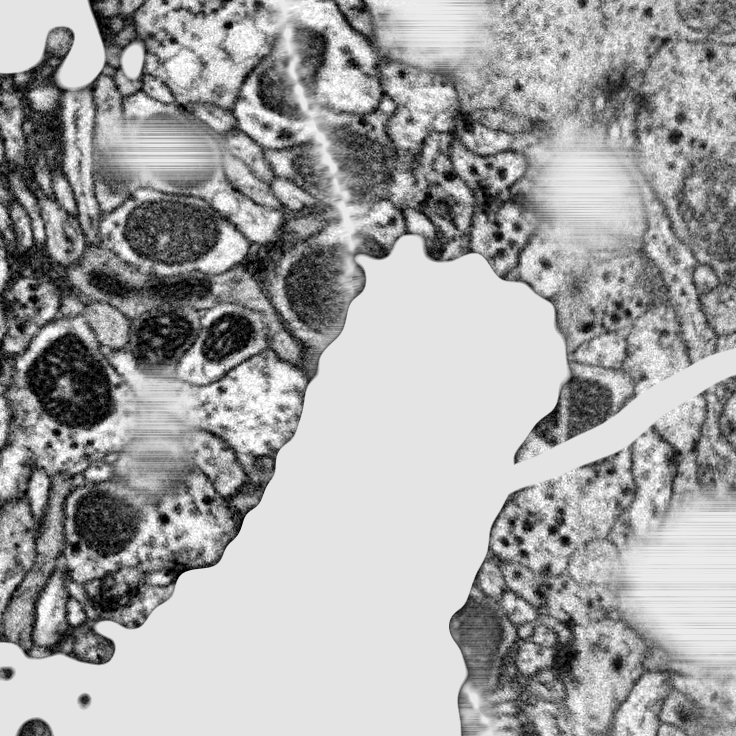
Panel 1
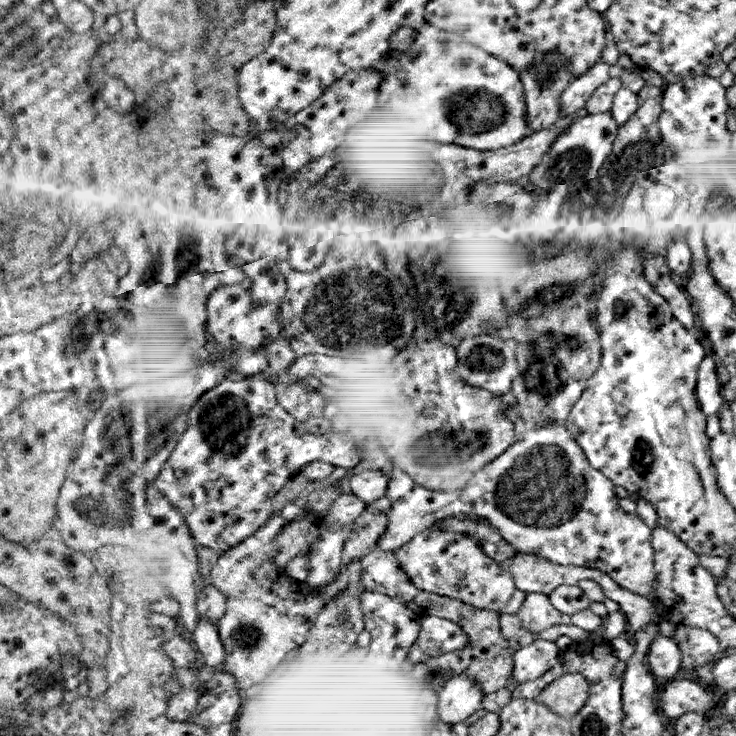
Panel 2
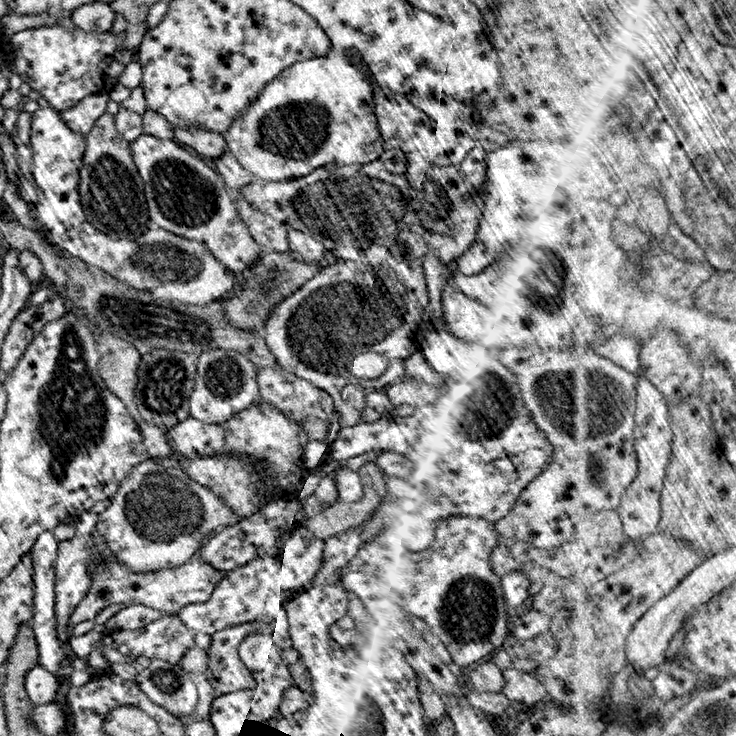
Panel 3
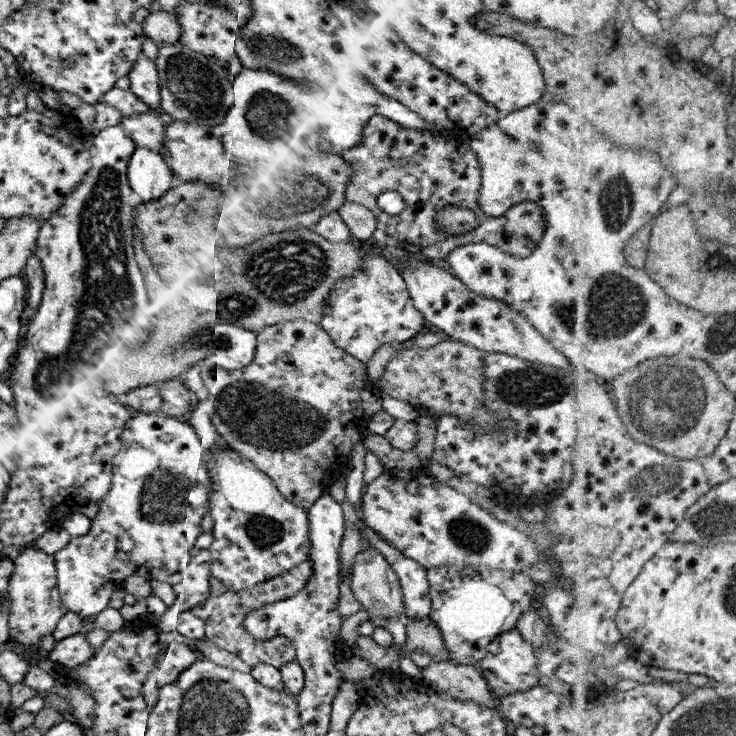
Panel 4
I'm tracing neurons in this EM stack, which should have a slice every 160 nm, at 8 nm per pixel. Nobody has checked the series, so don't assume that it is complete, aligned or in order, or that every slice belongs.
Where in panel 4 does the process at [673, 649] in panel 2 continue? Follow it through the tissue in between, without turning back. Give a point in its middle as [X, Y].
[74, 651]

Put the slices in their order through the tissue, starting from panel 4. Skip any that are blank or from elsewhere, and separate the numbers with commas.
4, 2, 3, 1

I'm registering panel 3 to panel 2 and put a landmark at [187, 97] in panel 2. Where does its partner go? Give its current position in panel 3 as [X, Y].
[575, 96]

